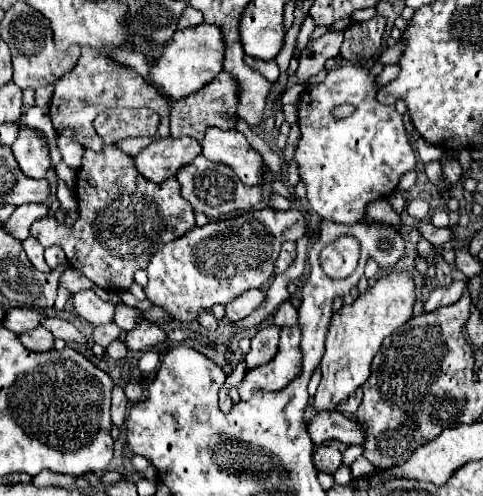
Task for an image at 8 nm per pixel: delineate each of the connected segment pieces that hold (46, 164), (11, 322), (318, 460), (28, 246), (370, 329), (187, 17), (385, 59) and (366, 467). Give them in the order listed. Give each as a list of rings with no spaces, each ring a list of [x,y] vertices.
[[[21,126],[19,138],[13,142],[11,150],[25,176],[45,178],[45,172],[51,168],[49,148],[37,138],[37,134],[29,126]]]
[[[9,308],[5,318],[3,318],[3,326],[15,334],[27,332],[31,328],[39,326],[39,320],[43,318],[41,312],[35,310],[27,310],[27,308]]]
[[[321,444],[315,450],[315,466],[317,466],[317,470],[323,470],[323,472],[329,472],[329,474],[333,474],[343,464],[341,458],[343,458],[343,454],[335,446]]]
[[[29,236],[27,240],[23,240],[23,248],[25,248],[31,264],[33,264],[37,270],[41,270],[41,272],[47,272],[47,270],[49,270],[47,264],[45,264],[45,260],[43,260],[43,246],[41,246],[33,236]]]
[[[391,272],[389,276],[377,280],[365,294],[357,296],[351,306],[343,306],[333,314],[331,328],[327,332],[325,354],[321,360],[323,378],[315,394],[317,412],[335,412],[341,402],[345,402],[361,384],[367,382],[371,372],[371,360],[379,352],[385,336],[403,326],[413,314],[415,302],[415,282],[407,272]]]
[[[185,6],[185,10],[179,16],[179,24],[177,28],[187,28],[187,26],[197,26],[203,22],[203,16],[199,10],[195,10],[193,6]]]
[[[399,38],[399,42],[397,42],[393,48],[385,50],[385,52],[379,56],[379,60],[381,60],[383,64],[395,64],[395,62],[399,62],[403,50],[405,50],[405,38]]]
[[[360,456],[350,467],[353,478],[369,476],[375,471],[375,467],[364,456]]]

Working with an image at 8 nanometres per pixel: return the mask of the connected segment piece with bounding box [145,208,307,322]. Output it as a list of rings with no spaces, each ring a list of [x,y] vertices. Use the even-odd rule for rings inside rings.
[[[263,208],[237,218],[195,226],[175,242],[165,244],[149,262],[147,298],[177,322],[193,322],[197,312],[213,304],[227,304],[237,294],[261,288],[273,278],[275,256],[283,242],[297,242],[305,234],[305,218],[299,210],[285,212]]]

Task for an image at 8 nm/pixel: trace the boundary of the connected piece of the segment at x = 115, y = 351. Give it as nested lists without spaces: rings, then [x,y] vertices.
[[[115,340],[115,342],[111,342],[111,344],[107,346],[107,354],[109,354],[113,360],[121,360],[121,358],[125,358],[127,348],[125,348],[125,344],[123,344],[121,340]]]

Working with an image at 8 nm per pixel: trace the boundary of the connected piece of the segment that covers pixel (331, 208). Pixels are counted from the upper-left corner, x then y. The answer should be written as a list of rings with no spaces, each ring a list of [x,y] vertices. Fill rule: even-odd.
[[[343,64],[329,70],[321,84],[309,86],[299,98],[301,140],[293,160],[299,166],[301,182],[307,186],[311,210],[325,220],[337,224],[361,222],[367,204],[389,196],[399,178],[417,164],[401,114],[393,104],[381,104],[377,92],[379,86],[369,68]],[[339,104],[353,104],[355,112],[343,120],[331,118],[331,110]]]

